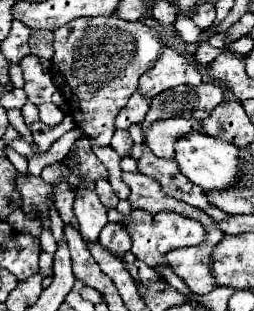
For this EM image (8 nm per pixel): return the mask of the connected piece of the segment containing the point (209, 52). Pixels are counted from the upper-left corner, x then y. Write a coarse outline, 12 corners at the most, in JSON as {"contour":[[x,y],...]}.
{"contour":[[205,39],[197,47],[197,61],[209,65],[221,49],[209,45]]}

